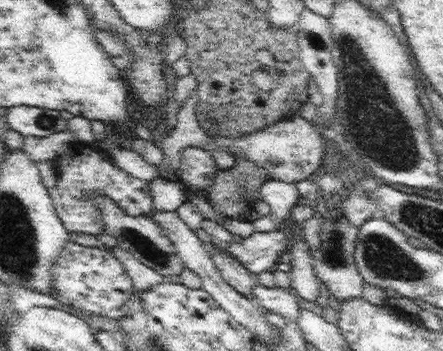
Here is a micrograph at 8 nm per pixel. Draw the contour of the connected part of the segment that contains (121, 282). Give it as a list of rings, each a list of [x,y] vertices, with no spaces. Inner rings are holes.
[[[69,241],[54,270],[60,298],[86,315],[115,315],[134,291],[118,252],[110,254],[107,250],[83,247]]]

